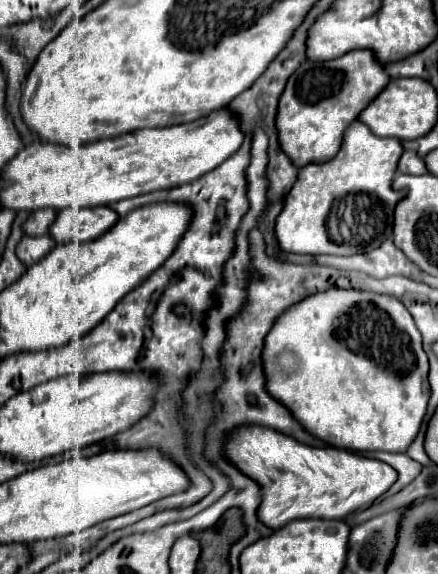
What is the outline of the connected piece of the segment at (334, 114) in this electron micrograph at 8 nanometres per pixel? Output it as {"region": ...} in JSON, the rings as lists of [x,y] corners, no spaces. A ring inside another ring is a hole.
{"region":[[[348,51],[332,61],[306,61],[294,75],[290,75],[276,113],[276,131],[280,149],[296,167],[308,163],[322,163],[332,159],[340,145],[344,129],[356,121],[358,113],[384,89],[390,81],[382,65],[370,51]]]}

